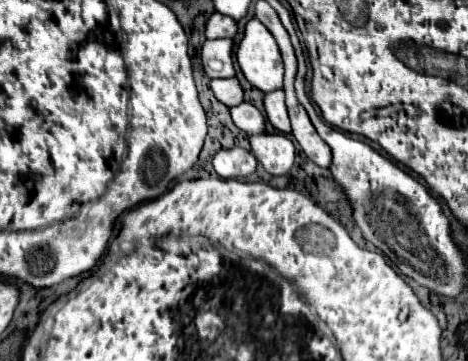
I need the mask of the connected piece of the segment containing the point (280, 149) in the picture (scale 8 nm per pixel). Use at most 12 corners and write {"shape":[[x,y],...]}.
{"shape":[[253,135],[251,151],[271,175],[287,175],[295,147],[285,135]]}

